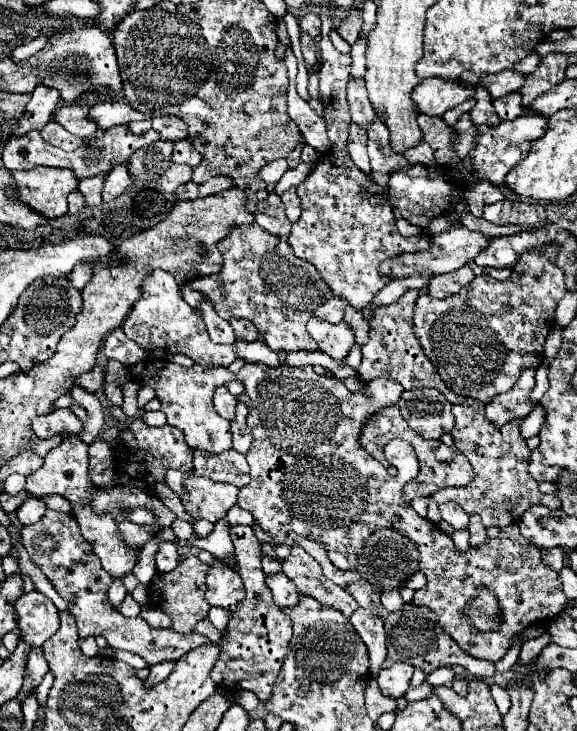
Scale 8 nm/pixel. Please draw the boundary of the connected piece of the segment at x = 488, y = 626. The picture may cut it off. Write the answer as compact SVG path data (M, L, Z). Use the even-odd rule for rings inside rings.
M478 586L476 596L464 608L464 616L478 632L494 632L500 628L502 610L494 592L486 586Z

